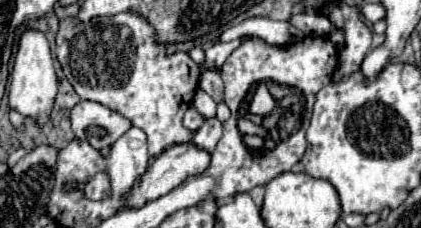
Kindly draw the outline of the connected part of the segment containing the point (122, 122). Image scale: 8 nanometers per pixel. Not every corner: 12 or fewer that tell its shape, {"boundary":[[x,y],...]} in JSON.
{"boundary":[[101,103],[71,109],[75,137],[95,149],[111,147],[129,119]]}

